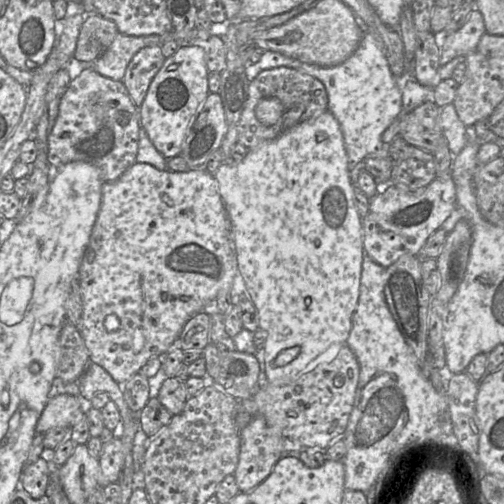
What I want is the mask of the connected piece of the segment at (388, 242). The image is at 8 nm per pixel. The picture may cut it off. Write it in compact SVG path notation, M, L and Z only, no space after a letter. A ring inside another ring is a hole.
M451 173L436 177L423 190L410 191L405 187L385 184L379 192L370 199L369 212L362 218L362 237L364 252L376 263L387 268L404 255L419 256L426 240L437 229L441 228L445 220L456 209L456 186Z

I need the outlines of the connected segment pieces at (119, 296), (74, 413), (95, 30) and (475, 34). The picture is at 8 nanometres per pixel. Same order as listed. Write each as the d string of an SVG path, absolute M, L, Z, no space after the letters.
M135 162L116 180L103 183L100 209L79 270L83 312L79 326L76 327L84 339L90 362L103 367L117 383L123 386L139 372L149 358L164 356L167 351L174 347L187 321L197 313L211 309L218 293L222 289L232 287L237 273L238 264L231 223L214 175L204 168L190 169L186 172L173 172L168 169L158 170L147 163Z
M59 394L46 404L36 425L36 433L45 435L58 427L71 428L83 415L82 398L70 394Z
M87 13L78 36L74 59L95 61L118 33L118 28L112 20L96 13Z
M477 9L472 10L459 30L440 39L440 66L456 57L466 57L473 52L485 33L482 14Z

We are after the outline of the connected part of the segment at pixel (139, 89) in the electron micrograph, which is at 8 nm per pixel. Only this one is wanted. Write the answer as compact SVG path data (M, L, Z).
M154 45L140 49L129 62L122 82L136 107L143 103L149 85L165 59L161 46Z

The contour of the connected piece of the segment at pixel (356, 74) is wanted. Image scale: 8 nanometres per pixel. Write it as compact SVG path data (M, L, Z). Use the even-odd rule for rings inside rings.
M363 32L355 52L337 66L321 67L266 50L257 63L246 66L245 74L251 82L261 71L281 66L309 74L324 84L328 95L328 111L338 121L343 134L352 184L358 185L358 177L365 171L367 158L390 157L389 144L382 141L382 134L402 113L402 86L399 86L390 70L383 46L372 33Z

